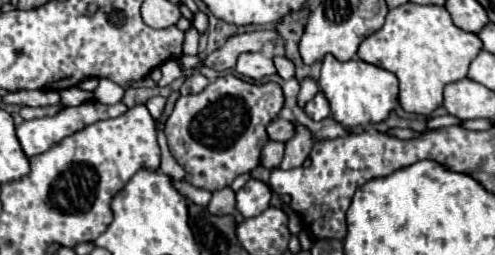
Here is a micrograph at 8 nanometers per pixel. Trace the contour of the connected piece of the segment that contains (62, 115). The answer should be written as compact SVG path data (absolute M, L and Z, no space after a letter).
M83 102L81 106L75 106L75 108L61 108L55 116L45 116L45 118L39 118L39 120L25 120L21 126L17 126L17 138L23 146L23 152L31 158L31 156L37 156L37 154L43 154L47 152L53 144L61 142L63 138L83 130L85 126L89 124L95 124L99 120L107 120L107 118L115 118L115 116L121 116L123 112L127 112L127 106L123 102L115 104L115 106L107 106L107 104L101 104L101 102Z

